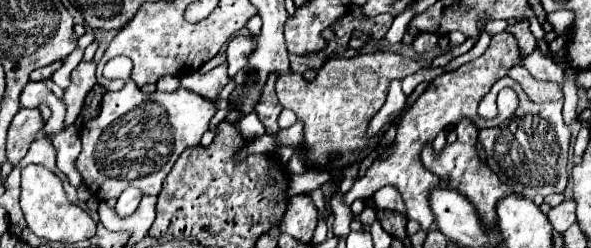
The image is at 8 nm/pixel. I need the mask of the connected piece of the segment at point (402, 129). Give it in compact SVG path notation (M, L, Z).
M511 33L493 35L489 49L479 59L465 63L457 71L443 73L429 83L425 93L421 93L419 99L401 115L401 121L397 125L395 143L393 143L393 149L389 151L389 155L385 159L377 159L371 163L367 173L363 177L359 177L357 183L353 185L353 189L345 195L345 203L351 205L355 199L369 199L377 189L381 189L385 185L397 185L397 189L401 191L401 197L407 205L409 219L419 221L421 229L429 229L431 223L435 221L435 215L431 213L431 205L429 205L429 193L431 193L431 189L439 187L441 179L437 177L437 173L429 173L429 169L421 163L421 149L427 143L433 143L437 133L445 131L449 125L457 125L461 119L469 119L479 131L501 123L501 119L507 117L507 101L497 101L499 103L499 117L497 119L479 117L477 107L479 107L479 101L489 93L489 89L499 79L507 77L507 71L515 65L525 67L539 81L553 82L563 88L565 81L563 69L557 63L553 63L551 57L541 53L538 48L529 56L523 57L519 51L517 39Z

